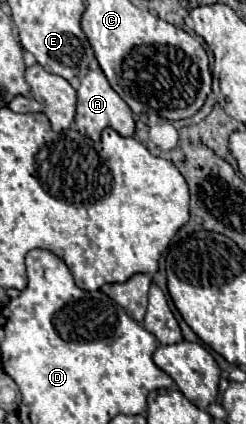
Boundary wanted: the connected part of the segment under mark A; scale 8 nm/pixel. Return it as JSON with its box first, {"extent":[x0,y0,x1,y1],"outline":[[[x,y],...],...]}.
{"extent":[75,70,135,142],"outline":[[[93,70],[87,72],[81,80],[81,86],[77,90],[77,116],[75,116],[75,124],[79,126],[79,118],[85,130],[85,136],[89,136],[91,140],[97,142],[97,138],[101,136],[103,128],[113,128],[115,132],[119,132],[121,136],[133,136],[135,132],[135,122],[133,122],[133,112],[131,108],[125,104],[125,100],[109,86],[105,74],[101,70]]]}

